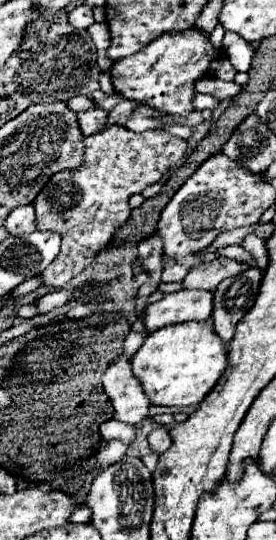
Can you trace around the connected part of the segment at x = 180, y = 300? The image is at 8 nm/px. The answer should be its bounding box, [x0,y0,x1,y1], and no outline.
[145,291,213,333]

